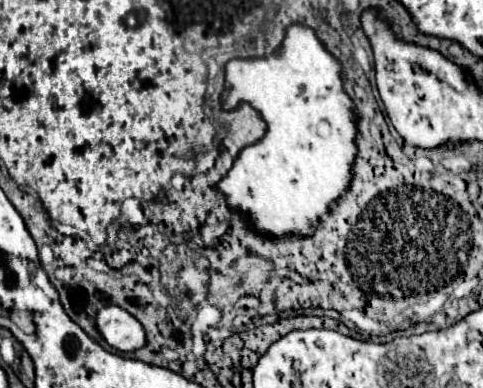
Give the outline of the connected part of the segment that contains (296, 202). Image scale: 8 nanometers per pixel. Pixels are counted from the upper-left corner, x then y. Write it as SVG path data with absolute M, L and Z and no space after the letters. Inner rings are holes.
M292 25L276 53L262 59L234 59L226 65L224 107L234 109L242 101L248 101L262 113L268 131L258 143L240 151L232 169L216 189L224 193L232 211L250 213L252 225L264 235L312 235L314 223L318 223L332 201L346 191L352 177L350 167L356 155L356 117L352 101L342 87L338 59L322 47L310 27Z

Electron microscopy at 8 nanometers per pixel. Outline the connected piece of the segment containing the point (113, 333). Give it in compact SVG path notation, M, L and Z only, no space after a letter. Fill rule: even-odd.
M108 305L100 309L96 317L96 325L104 335L106 343L118 351L130 353L148 343L142 323L132 313L128 313L118 305Z

